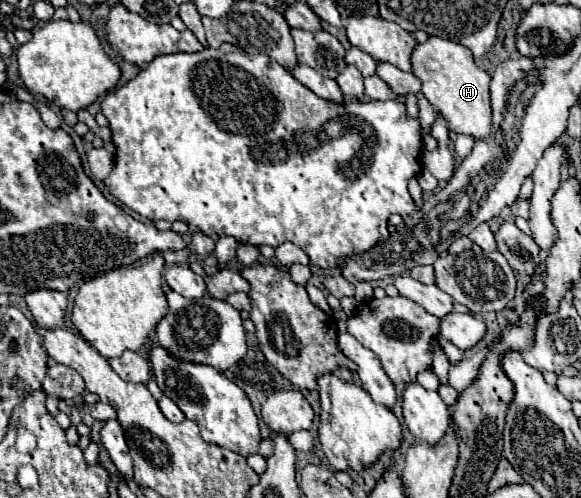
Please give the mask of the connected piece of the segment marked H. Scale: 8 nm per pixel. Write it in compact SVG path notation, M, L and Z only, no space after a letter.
M431 36L425 44L419 44L411 56L413 74L423 82L423 96L435 108L435 112L447 122L449 132L467 134L475 140L487 140L491 134L491 100L489 100L489 82L491 76L481 72L475 64L469 48Z

